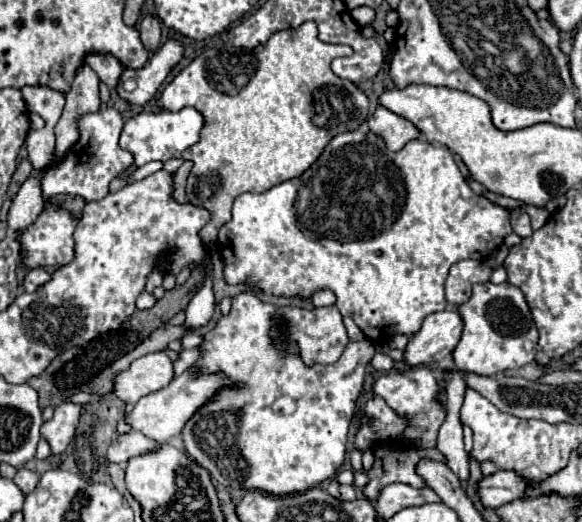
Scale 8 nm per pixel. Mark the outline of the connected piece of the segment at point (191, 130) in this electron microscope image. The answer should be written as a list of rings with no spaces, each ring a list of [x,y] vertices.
[[[186,107],[186,109],[178,111],[178,113],[170,113],[170,111],[140,113],[140,115],[126,121],[124,131],[120,135],[120,147],[134,155],[136,167],[142,167],[142,165],[146,165],[150,161],[166,163],[168,159],[180,157],[184,149],[198,143],[202,123],[204,123],[202,115],[192,107]]]

